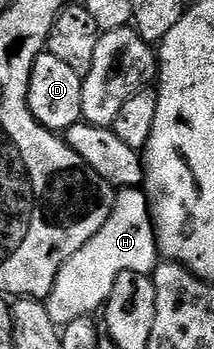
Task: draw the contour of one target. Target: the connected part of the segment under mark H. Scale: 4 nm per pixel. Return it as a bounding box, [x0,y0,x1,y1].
[44,188,160,328]

